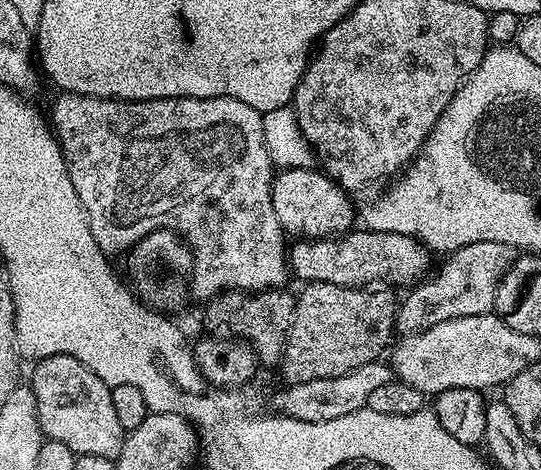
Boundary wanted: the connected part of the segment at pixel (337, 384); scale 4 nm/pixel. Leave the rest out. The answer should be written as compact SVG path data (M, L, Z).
M378 361L359 365L359 369L351 369L351 373L343 373L343 377L334 379L312 379L302 383L288 384L273 399L272 410L282 415L289 415L299 421L331 421L335 417L343 417L347 413L362 410L368 404L372 390L379 385L394 382L392 366L388 362Z

